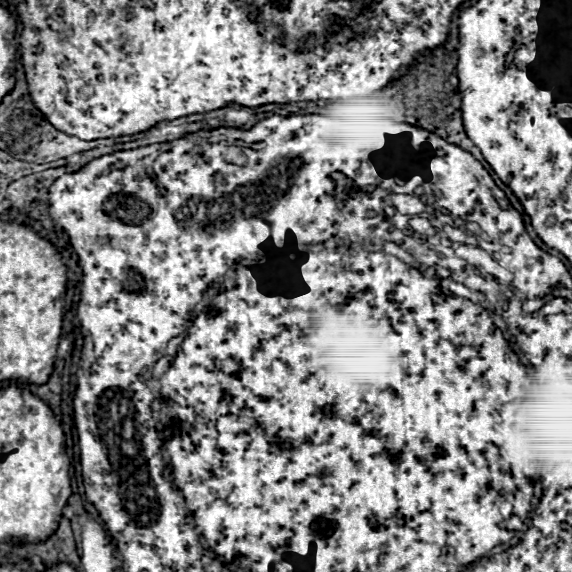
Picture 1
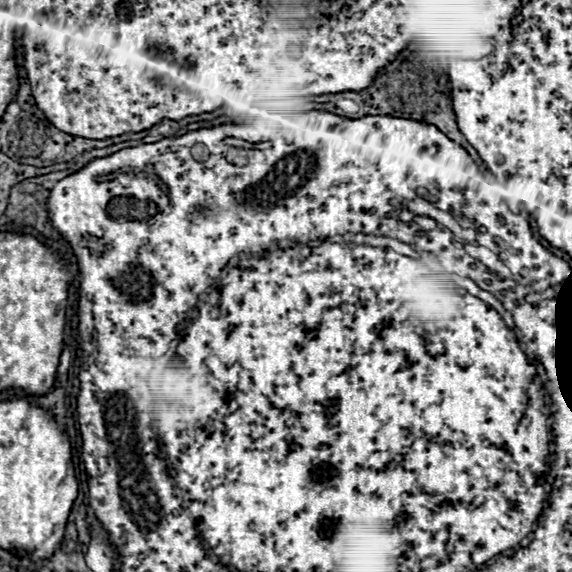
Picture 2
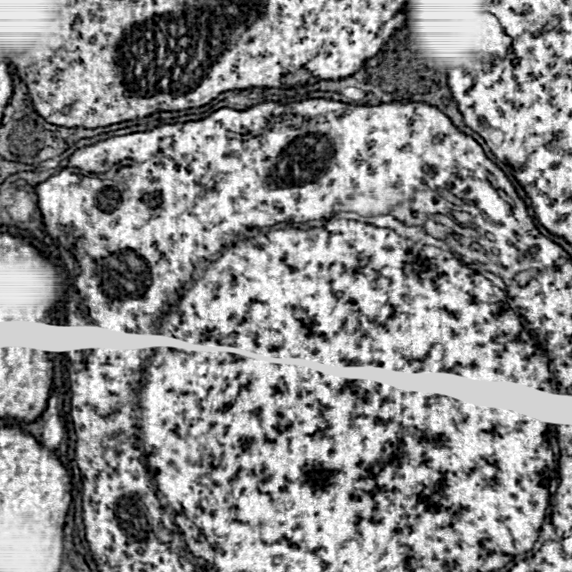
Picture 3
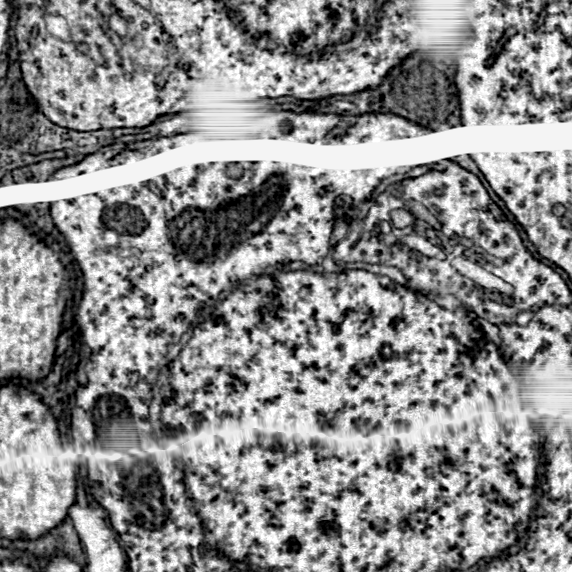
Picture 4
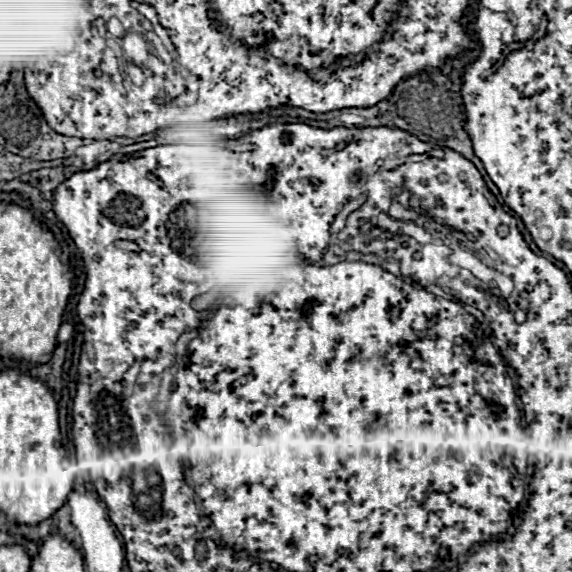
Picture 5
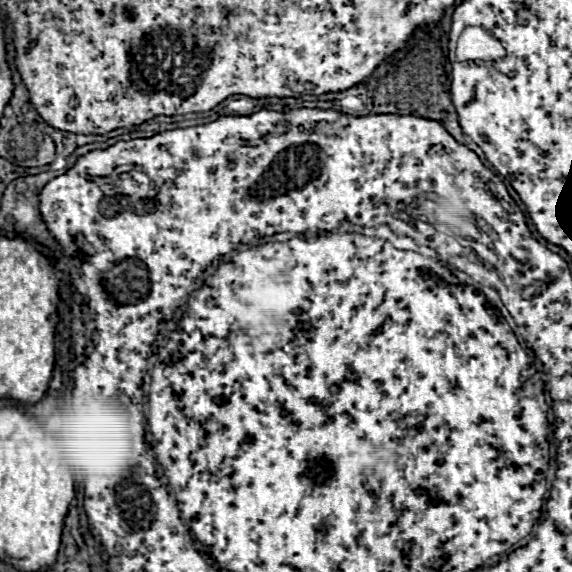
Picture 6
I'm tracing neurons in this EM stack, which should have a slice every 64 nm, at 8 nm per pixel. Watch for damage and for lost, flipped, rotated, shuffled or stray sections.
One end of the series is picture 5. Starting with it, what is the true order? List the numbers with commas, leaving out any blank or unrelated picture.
5, 4, 1, 2, 6, 3

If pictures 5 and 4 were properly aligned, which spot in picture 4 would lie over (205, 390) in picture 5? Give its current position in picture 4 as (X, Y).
(205, 394)

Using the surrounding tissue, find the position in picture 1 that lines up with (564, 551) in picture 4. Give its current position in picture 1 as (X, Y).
(557, 540)

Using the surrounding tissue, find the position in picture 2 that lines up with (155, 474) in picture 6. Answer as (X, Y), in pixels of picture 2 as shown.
(159, 476)

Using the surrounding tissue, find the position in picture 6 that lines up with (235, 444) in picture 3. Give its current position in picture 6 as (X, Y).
(236, 436)

